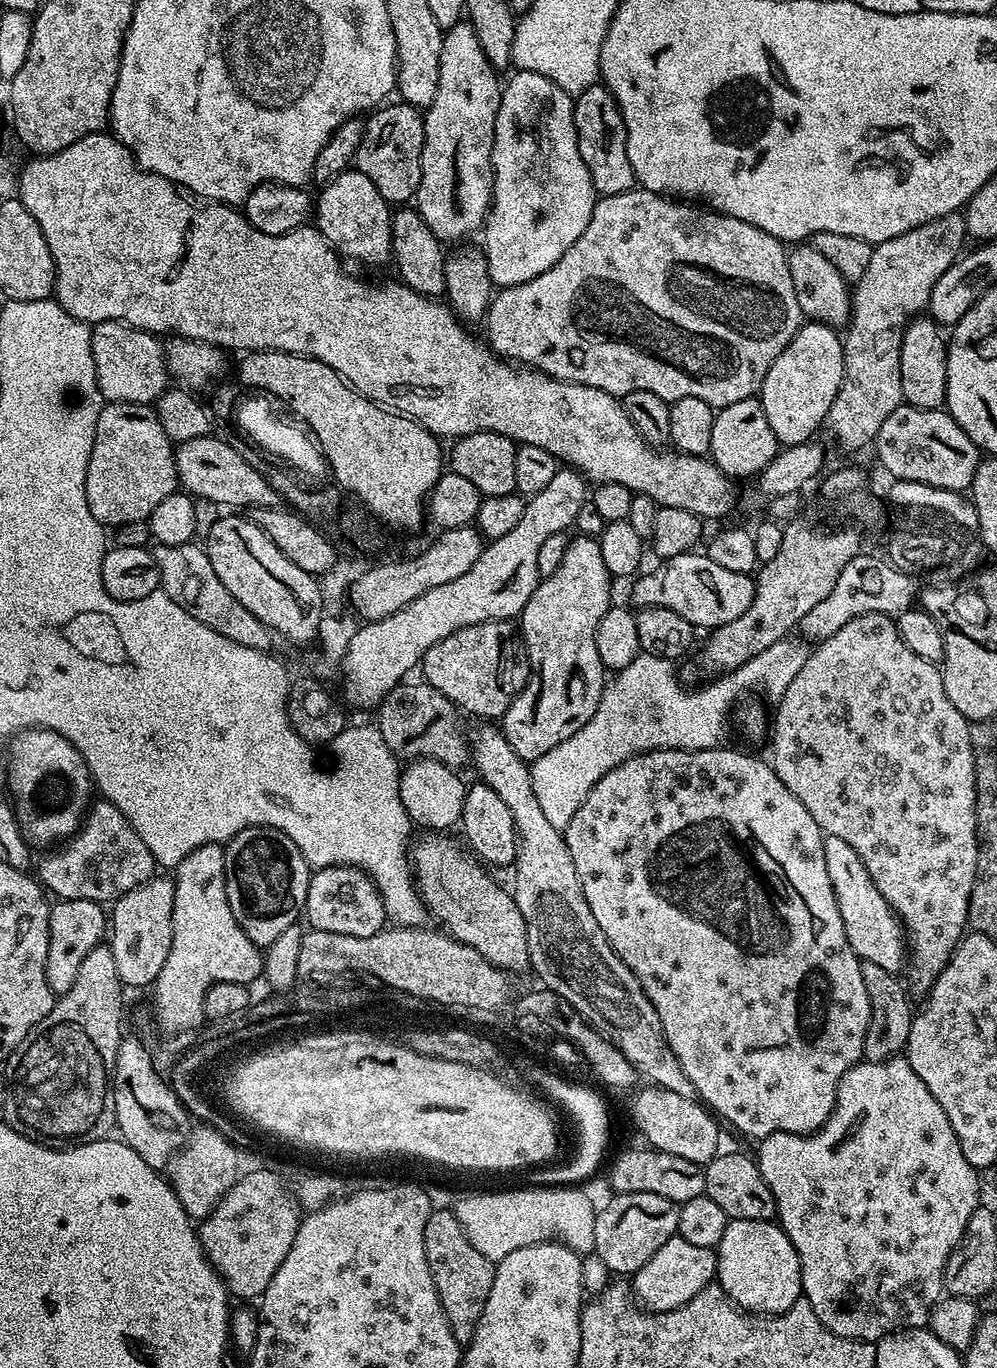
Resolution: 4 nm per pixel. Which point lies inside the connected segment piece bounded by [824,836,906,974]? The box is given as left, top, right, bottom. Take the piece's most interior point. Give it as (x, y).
(874, 931)

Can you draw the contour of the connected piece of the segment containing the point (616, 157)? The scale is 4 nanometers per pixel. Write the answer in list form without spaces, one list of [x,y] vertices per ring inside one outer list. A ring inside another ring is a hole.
[[[603,83],[591,84],[575,97],[572,109],[578,138],[578,154],[582,154],[586,170],[590,170],[596,193],[600,196],[613,196],[637,187],[636,175],[626,154],[624,116],[620,112],[618,102],[612,97],[612,91],[605,88]]]

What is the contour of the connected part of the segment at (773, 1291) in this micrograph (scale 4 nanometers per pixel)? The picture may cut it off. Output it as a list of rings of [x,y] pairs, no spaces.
[[[729,1220],[716,1244],[716,1280],[737,1309],[769,1318],[789,1312],[802,1298],[798,1254],[779,1223]]]

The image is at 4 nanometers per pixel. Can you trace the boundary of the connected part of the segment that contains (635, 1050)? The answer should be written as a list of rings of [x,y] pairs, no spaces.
[[[484,722],[480,729],[476,732],[476,737],[470,740],[470,760],[476,763],[476,768],[480,771],[479,779],[490,786],[490,790],[494,790],[494,794],[498,794],[498,798],[502,798],[502,802],[506,802],[506,807],[510,810],[510,818],[514,818],[514,826],[516,827],[516,858],[514,861],[514,869],[516,868],[516,881],[510,884],[512,897],[518,902],[518,910],[522,910],[522,918],[526,918],[526,934],[528,935],[528,962],[531,971],[536,971],[538,979],[544,983],[543,987],[549,992],[557,992],[562,998],[566,998],[566,1002],[570,1002],[570,1006],[574,1006],[574,1010],[579,1016],[584,1017],[596,1031],[601,1032],[608,1040],[610,1040],[618,1051],[626,1058],[636,1071],[637,1077],[644,1076],[649,1085],[666,1088],[674,1094],[682,1094],[683,1096],[692,1096],[694,1089],[690,1078],[686,1078],[686,1070],[682,1070],[682,1066],[678,1062],[678,1058],[674,1054],[674,1050],[670,1050],[670,1042],[666,1038],[666,1034],[662,1030],[662,1022],[658,1018],[658,1010],[654,1010],[654,1006],[650,1002],[650,998],[642,990],[642,986],[638,982],[638,978],[626,966],[626,962],[622,962],[622,958],[618,958],[618,954],[610,946],[610,942],[606,942],[606,934],[602,934],[602,926],[598,926],[598,921],[594,918],[594,913],[590,911],[590,902],[586,902],[586,894],[582,894],[582,882],[578,882],[578,870],[574,870],[574,858],[570,858],[570,850],[566,850],[566,842],[564,841],[564,833],[557,825],[552,824],[546,819],[546,814],[542,814],[542,806],[538,806],[538,794],[534,794],[534,782],[532,781],[532,770],[529,761],[518,758],[518,754],[514,754],[514,750],[510,746],[510,742],[506,742],[503,731],[499,727],[496,728],[495,723]]]

